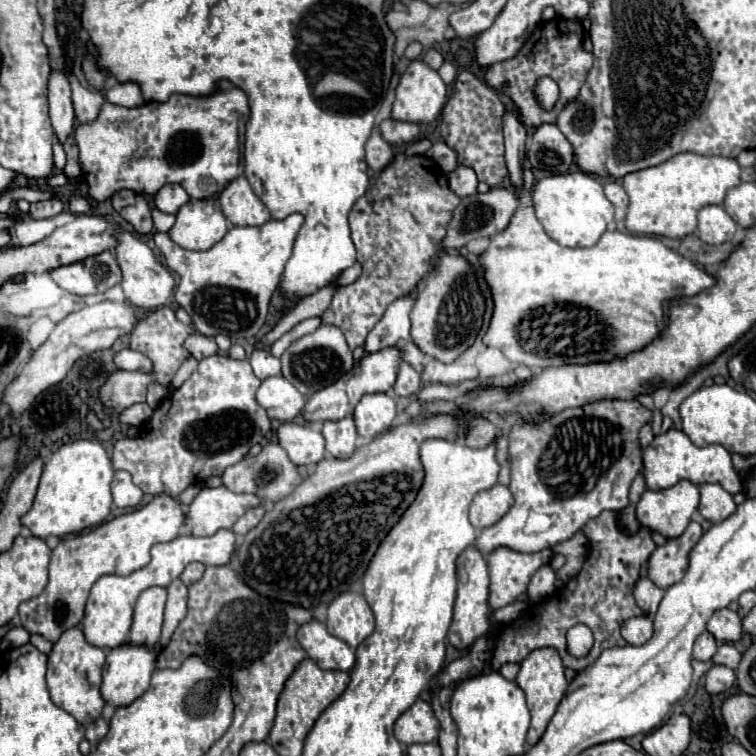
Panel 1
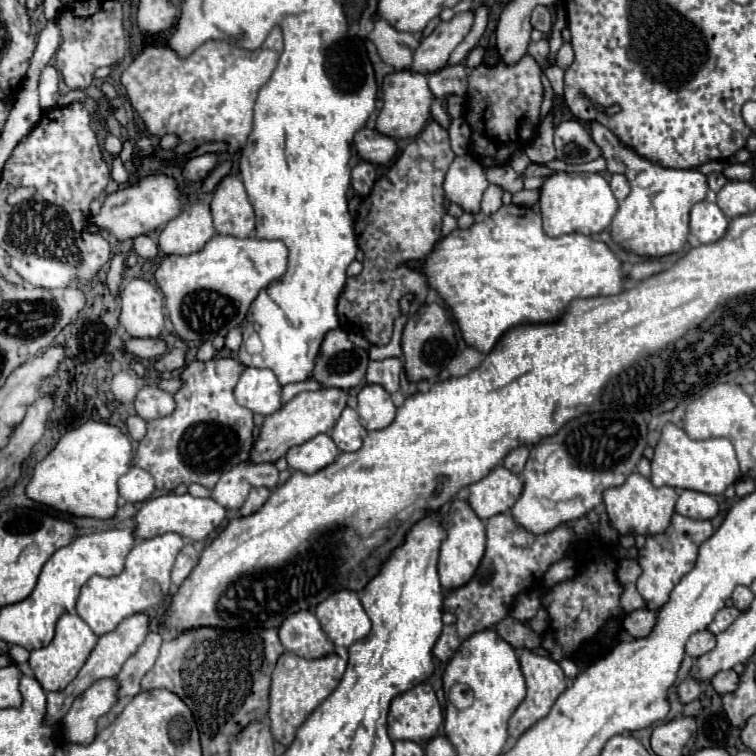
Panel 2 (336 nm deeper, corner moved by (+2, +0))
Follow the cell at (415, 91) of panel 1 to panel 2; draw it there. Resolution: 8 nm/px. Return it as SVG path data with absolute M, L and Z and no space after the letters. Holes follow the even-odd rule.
M410 70L388 74L382 84L382 98L384 106L376 118L376 130L380 134L390 136L394 140L414 138L426 126L426 120L430 118L430 104L434 98L430 94L428 80L424 74L412 74Z

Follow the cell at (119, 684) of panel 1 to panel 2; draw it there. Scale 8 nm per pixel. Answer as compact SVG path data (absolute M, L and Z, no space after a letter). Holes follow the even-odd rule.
M114 678L98 680L82 692L62 720L64 740L90 744L96 736L96 720L104 716L118 700L118 682Z

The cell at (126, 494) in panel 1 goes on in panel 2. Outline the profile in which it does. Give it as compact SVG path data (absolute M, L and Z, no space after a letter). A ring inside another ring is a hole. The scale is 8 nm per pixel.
M132 466L120 480L118 480L118 490L120 496L126 502L144 502L152 496L154 492L154 478L150 476L150 472Z

